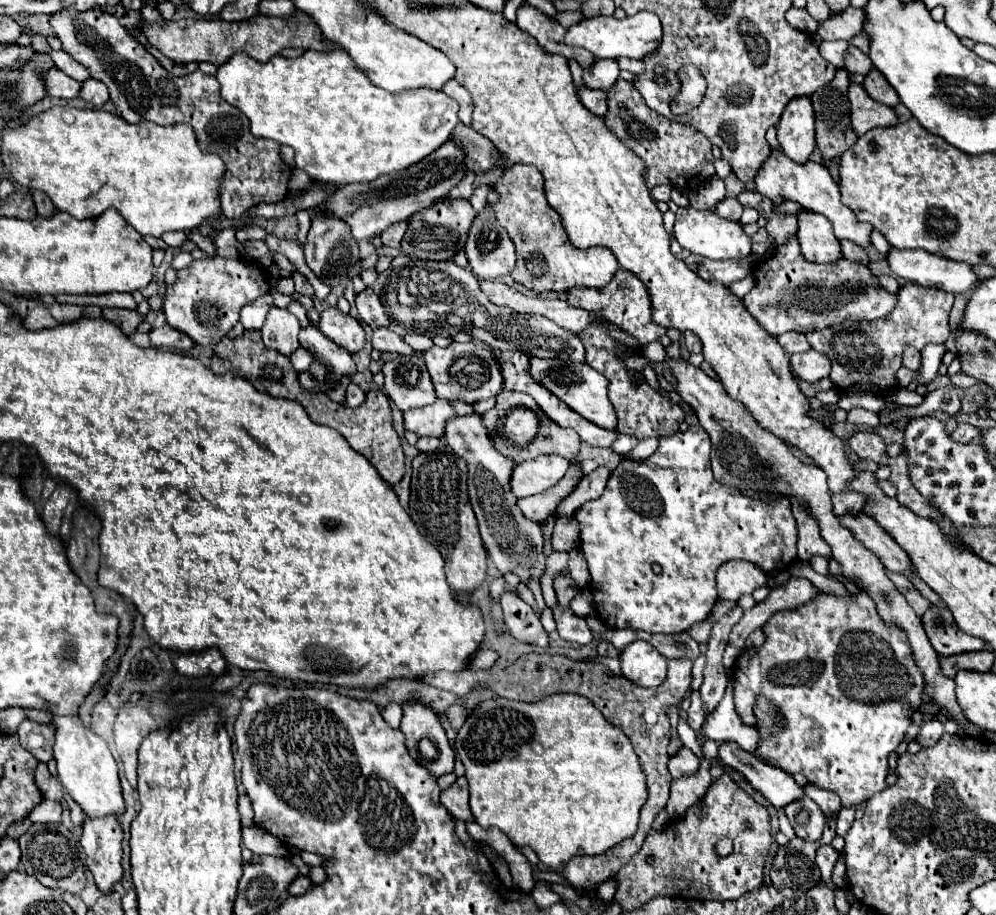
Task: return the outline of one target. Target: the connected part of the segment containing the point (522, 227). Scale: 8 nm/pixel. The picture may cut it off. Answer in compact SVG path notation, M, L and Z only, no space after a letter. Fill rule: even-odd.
M514 164L506 168L504 176L494 184L500 200L490 204L496 220L506 228L516 244L516 268L512 278L534 292L566 292L572 286L606 286L618 270L616 256L602 246L580 250L568 240L562 220L554 208L542 198L542 174L536 166Z

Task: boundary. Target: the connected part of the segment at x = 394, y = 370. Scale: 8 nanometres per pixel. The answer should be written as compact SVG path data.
M396 356L384 364L382 372L386 378L384 390L402 412L430 406L436 400L424 356Z

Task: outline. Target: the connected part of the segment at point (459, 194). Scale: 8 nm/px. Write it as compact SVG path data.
M468 172L468 174L452 188L452 192L450 192L446 198L448 198L448 200L450 200L450 198L470 198L474 190L472 188L472 180L474 180L474 172Z

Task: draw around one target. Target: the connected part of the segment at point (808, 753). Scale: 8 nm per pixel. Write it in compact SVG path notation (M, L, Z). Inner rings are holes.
M860 588L858 594L850 594L848 598L840 598L840 596L834 596L834 594L820 592L808 604L790 610L782 610L782 612L774 614L774 618L770 618L770 622L764 624L764 634L766 634L766 642L762 644L762 648L758 648L758 650L744 650L742 656L738 658L738 662L732 668L732 676L734 676L734 686L732 686L734 706L736 706L736 712L738 712L740 720L746 726L754 726L756 724L756 716L754 716L756 698L758 696L764 696L768 702L772 702L774 706L778 706L778 710L784 714L786 726L784 726L782 734L778 734L778 740L776 742L758 742L754 756L758 760L762 760L762 762L768 762L768 764L772 760L772 764L776 768L780 768L780 770L784 770L788 774L796 774L796 772L798 774L804 774L814 786L838 794L840 800L842 800L842 806L862 804L868 798L872 798L876 792L884 790L886 788L886 776L888 776L888 756L892 752L896 752L898 746L904 742L912 714L924 704L924 684L926 682L924 682L924 674L922 674L920 666L914 662L912 648L910 648L910 642L906 638L906 632L902 628L894 626L894 622L886 624L878 616L878 610L876 610L874 600Z

